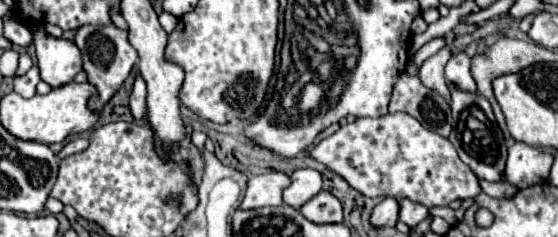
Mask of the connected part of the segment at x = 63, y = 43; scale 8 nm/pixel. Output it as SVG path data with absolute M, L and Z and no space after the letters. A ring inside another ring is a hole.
M35 32L33 44L37 50L41 80L51 88L73 82L73 78L81 72L81 52L71 40Z

